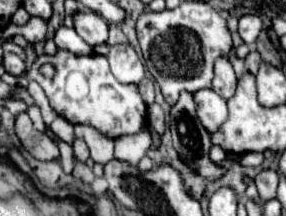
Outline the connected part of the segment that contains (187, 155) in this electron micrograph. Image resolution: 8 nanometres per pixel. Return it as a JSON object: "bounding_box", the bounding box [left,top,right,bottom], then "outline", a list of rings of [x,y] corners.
{"bounding_box":[171,93,223,179],"outline":[[[181,93],[179,101],[171,107],[171,135],[173,147],[181,155],[181,159],[193,167],[199,175],[207,179],[215,179],[223,173],[215,163],[209,161],[211,137],[207,129],[203,129],[197,113],[195,101],[191,93]]]}

